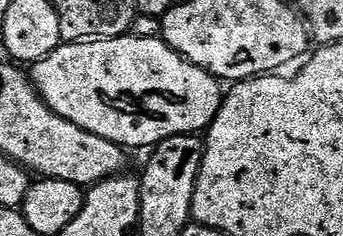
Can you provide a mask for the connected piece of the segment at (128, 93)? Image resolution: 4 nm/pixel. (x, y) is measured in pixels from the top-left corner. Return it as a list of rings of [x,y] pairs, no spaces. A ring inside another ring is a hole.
[[[125,36],[122,38],[97,38],[91,42],[61,44],[54,52],[50,52],[50,56],[31,63],[30,77],[32,85],[40,93],[44,103],[58,116],[70,120],[70,124],[78,124],[78,128],[82,128],[86,132],[94,132],[94,136],[102,136],[106,140],[110,140],[114,144],[125,148],[131,148],[131,146],[155,148],[159,142],[175,134],[199,135],[201,132],[207,131],[222,101],[222,89],[220,90],[220,86],[222,87],[221,79],[208,74],[202,68],[198,68],[193,62],[186,61],[181,54],[174,52],[164,43],[163,37],[138,38],[135,36]]]

